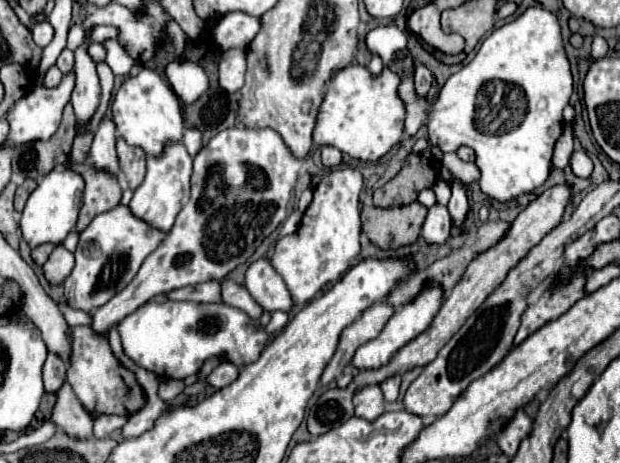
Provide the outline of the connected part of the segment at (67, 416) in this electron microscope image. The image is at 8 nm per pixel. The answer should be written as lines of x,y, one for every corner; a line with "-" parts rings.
64,382
64,386
58,390
52,422
74,440
88,440
94,434
94,416
82,406
82,402
78,402
68,382

